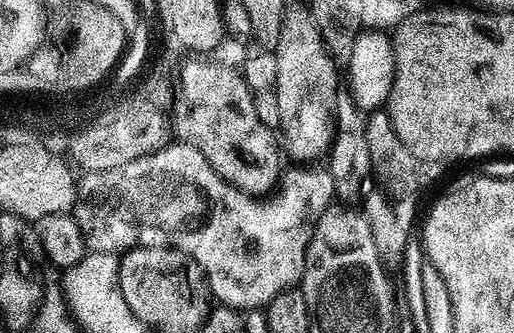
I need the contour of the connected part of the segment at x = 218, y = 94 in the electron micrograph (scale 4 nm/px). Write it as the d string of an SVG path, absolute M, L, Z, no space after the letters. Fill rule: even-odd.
M207 60L197 61L201 62L186 61L182 68L179 101L175 106L176 137L186 142L191 148L203 152L207 164L211 164L211 168L215 168L218 176L224 182L230 182L235 189L250 196L268 195L278 185L283 174L283 165L281 166L283 150L279 145L278 135L269 130L267 124L263 124L263 120L259 120L253 103L254 91L250 90L244 77L238 71L236 74L225 66L216 66L213 62L207 63L205 62Z

